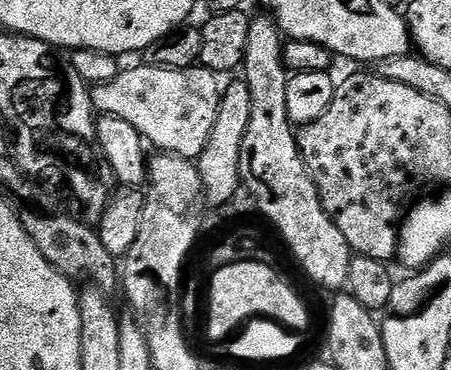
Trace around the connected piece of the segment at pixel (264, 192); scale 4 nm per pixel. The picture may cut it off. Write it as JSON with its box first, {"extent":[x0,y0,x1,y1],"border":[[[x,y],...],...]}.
{"extent":[239,16,353,290],"border":[[[252,16],[249,23],[249,44],[245,47],[241,66],[253,99],[253,115],[249,117],[245,139],[241,139],[239,179],[253,205],[262,205],[263,210],[278,222],[282,244],[293,245],[307,269],[319,281],[342,290],[350,279],[353,250],[345,235],[341,235],[335,217],[324,211],[317,187],[303,162],[297,129],[289,119],[289,70],[283,63],[285,38],[274,17],[262,16]]]}

